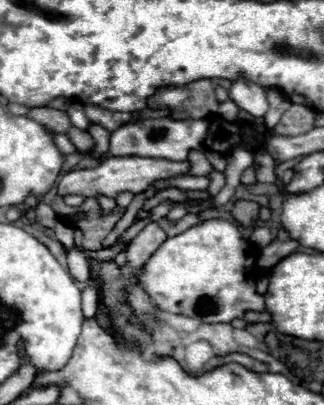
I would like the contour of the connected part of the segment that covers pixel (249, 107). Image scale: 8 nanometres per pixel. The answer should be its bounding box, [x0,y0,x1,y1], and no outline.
[230,78,268,118]

